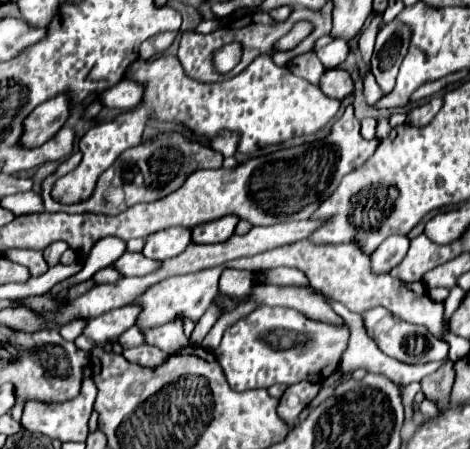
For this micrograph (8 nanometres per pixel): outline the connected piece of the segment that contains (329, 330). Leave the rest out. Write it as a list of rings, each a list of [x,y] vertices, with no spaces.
[[[261,306],[225,330],[221,346],[217,348],[215,354],[217,354],[217,360],[225,372],[231,388],[233,390],[251,390],[251,388],[269,388],[273,384],[289,386],[289,384],[295,384],[301,380],[323,382],[339,368],[339,360],[347,348],[347,342],[349,342],[347,324],[315,322],[311,318],[303,318],[303,314],[299,314],[299,310],[287,310],[283,306],[277,306],[277,308]]]

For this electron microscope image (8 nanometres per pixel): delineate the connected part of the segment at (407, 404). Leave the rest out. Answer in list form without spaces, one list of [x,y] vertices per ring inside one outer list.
[[[412,382],[405,387],[401,387],[401,397],[404,406],[405,417],[408,419],[413,418],[412,405],[415,395],[421,390],[420,382]]]

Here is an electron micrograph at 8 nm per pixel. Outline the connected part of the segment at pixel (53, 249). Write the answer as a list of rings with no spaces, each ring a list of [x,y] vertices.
[[[53,242],[51,246],[47,246],[47,250],[43,254],[45,254],[45,260],[49,262],[49,266],[59,264],[59,258],[65,250],[67,250],[67,242]]]

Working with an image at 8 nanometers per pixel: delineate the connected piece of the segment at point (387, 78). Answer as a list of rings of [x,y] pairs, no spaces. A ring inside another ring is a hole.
[[[395,20],[385,24],[377,34],[375,52],[371,58],[371,70],[377,78],[377,84],[383,90],[383,94],[389,94],[395,86],[395,78],[397,78],[401,60],[407,54],[409,38],[411,38],[409,28]]]

